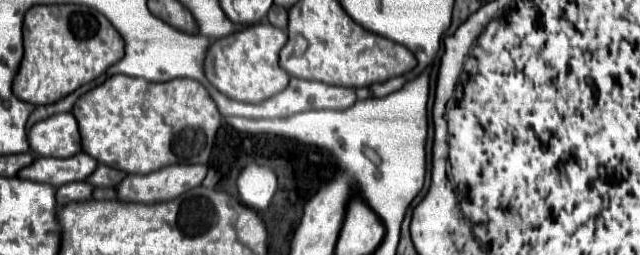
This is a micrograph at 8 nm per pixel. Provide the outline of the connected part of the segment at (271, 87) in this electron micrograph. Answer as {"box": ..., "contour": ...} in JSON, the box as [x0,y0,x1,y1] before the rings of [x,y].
{"box":[203,22,289,102],"contour":[[[259,22],[253,26],[247,26],[243,30],[237,30],[229,36],[223,36],[215,42],[211,42],[203,72],[205,78],[225,96],[239,102],[263,102],[271,98],[273,94],[281,92],[289,84],[289,74],[279,68],[279,50],[287,42],[287,34],[281,28],[271,26],[269,22]]]}

